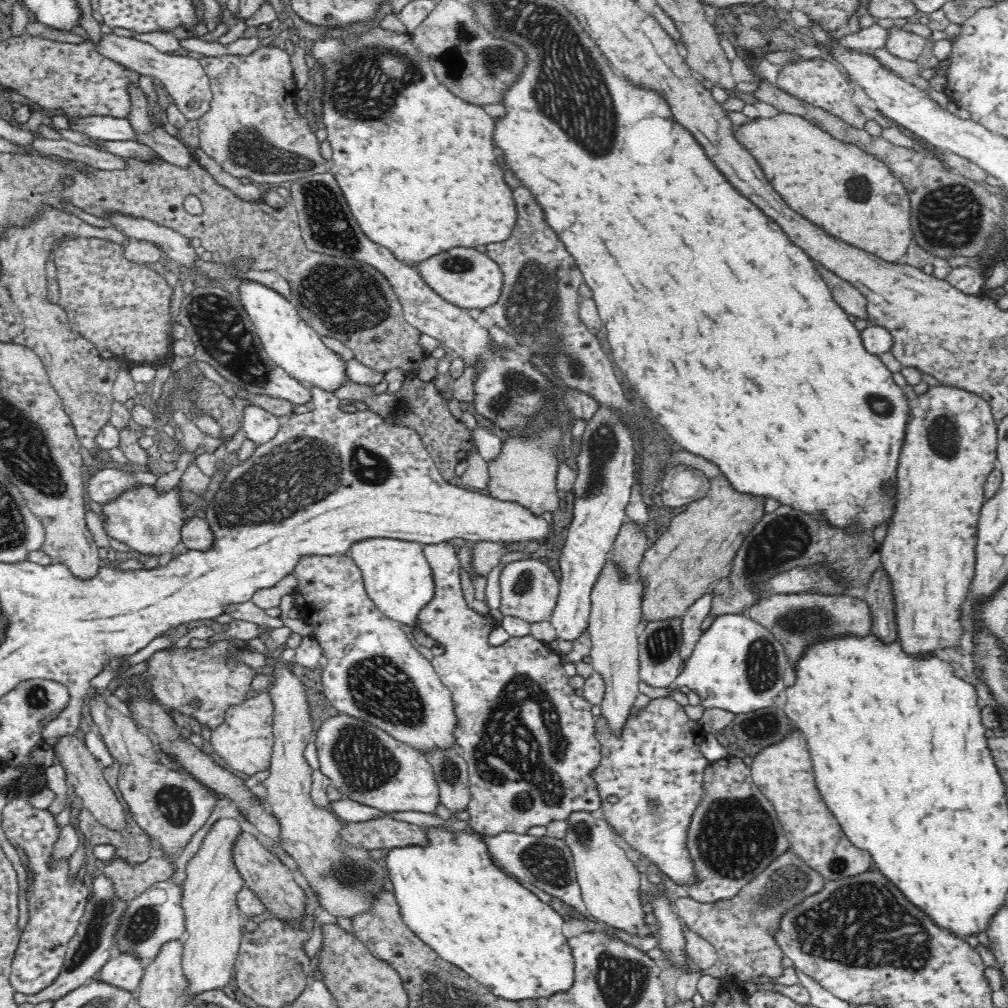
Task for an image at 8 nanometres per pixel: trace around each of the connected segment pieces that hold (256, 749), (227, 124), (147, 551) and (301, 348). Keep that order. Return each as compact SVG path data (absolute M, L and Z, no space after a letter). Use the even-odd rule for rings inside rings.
M259 692L253 698L246 700L240 706L232 706L226 712L226 722L212 730L211 742L216 754L226 762L230 770L242 772L246 776L252 776L256 772L262 773L271 766L270 760L273 754L273 715L274 704L268 692Z
M259 46L248 55L200 55L200 62L207 71L211 81L211 100L208 112L199 119L199 142L202 151L213 158L220 166L236 178L249 178L264 184L285 184L314 173L328 171L328 160L320 154L320 140L310 128L308 115L298 114L296 100L298 88L294 82L292 60L286 50L274 46Z
M144 486L128 491L122 499L102 507L100 518L110 538L125 543L140 555L159 556L173 553L180 544L181 527L188 518L186 511L178 499L178 486L164 494L159 494L155 486Z
M242 283L239 293L240 301L256 327L265 353L290 377L308 389L319 388L330 394L348 384L347 361L322 342L321 335L299 315L296 304L290 298L284 298L256 283Z

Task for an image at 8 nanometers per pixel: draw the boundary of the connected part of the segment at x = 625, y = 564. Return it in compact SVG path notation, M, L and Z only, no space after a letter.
M627 520L616 535L612 560L618 563L624 575L636 574L649 548L643 526L634 520Z

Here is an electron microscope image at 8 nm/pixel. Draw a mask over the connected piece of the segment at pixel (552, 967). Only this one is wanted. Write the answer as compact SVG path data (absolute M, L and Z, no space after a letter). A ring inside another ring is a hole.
M468 827L467 829L458 832L452 832L447 828L444 830L426 830L428 837L430 837L430 844L420 847L406 847L390 849L390 852L385 856L386 867L388 867L389 878L393 884L393 892L400 903L400 911L402 911L402 918L404 923L420 937L424 943L432 947L446 962L451 962L452 965L458 966L461 970L476 980L477 983L483 985L485 988L492 990L493 995L496 997L519 1002L524 1000L537 1000L539 998L554 997L556 994L568 993L575 984L575 962L572 956L568 939L562 932L562 924L564 920L558 912L552 909L550 904L540 901L530 889L523 887L522 884L517 882L514 878L506 875L502 870L496 866L492 861L492 857L487 853L484 843L479 840L477 834Z

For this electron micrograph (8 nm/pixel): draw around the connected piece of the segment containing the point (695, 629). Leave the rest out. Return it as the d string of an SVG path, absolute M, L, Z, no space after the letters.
M711 593L704 594L698 598L682 616L682 662L685 663L691 656L692 650L696 648L698 640L702 637L702 622L706 620L711 607Z

